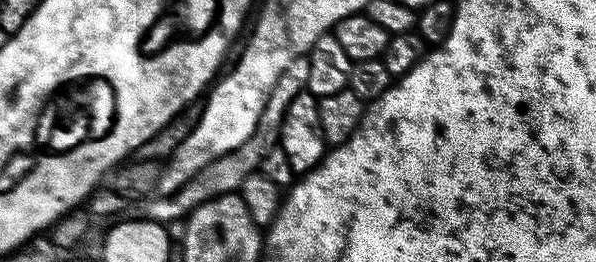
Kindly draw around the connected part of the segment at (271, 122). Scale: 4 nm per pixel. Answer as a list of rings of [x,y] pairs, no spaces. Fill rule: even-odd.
[[[299,56],[293,58],[284,68],[284,72],[278,77],[278,82],[274,89],[270,91],[270,97],[266,99],[260,110],[260,117],[257,119],[258,127],[254,130],[254,135],[243,141],[237,148],[215,157],[197,176],[190,179],[186,185],[181,186],[169,196],[158,196],[153,200],[147,201],[145,217],[151,222],[161,222],[171,224],[179,218],[185,219],[194,213],[199,206],[205,206],[206,203],[221,199],[223,196],[237,191],[245,182],[246,178],[253,175],[261,167],[263,158],[275,149],[282,132],[282,120],[286,116],[286,109],[290,107],[290,101],[296,95],[303,93],[307,89],[309,80],[310,60],[309,57]],[[262,114],[262,119],[261,118]],[[158,198],[158,199],[157,199]],[[150,202],[150,203],[149,203]]]

